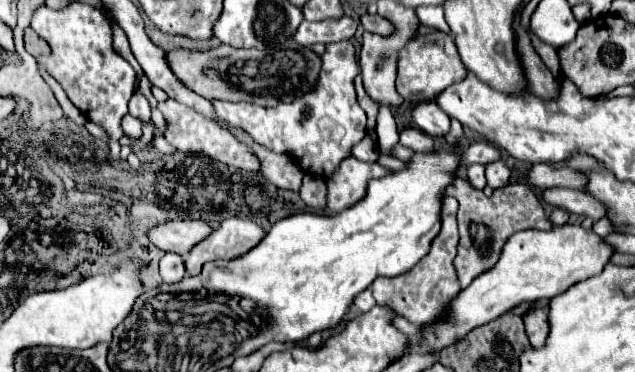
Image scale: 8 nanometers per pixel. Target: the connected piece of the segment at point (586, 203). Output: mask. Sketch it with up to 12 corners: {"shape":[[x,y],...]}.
{"shape":[[545,188],[541,198],[567,212],[599,220],[605,208],[571,188]]}

